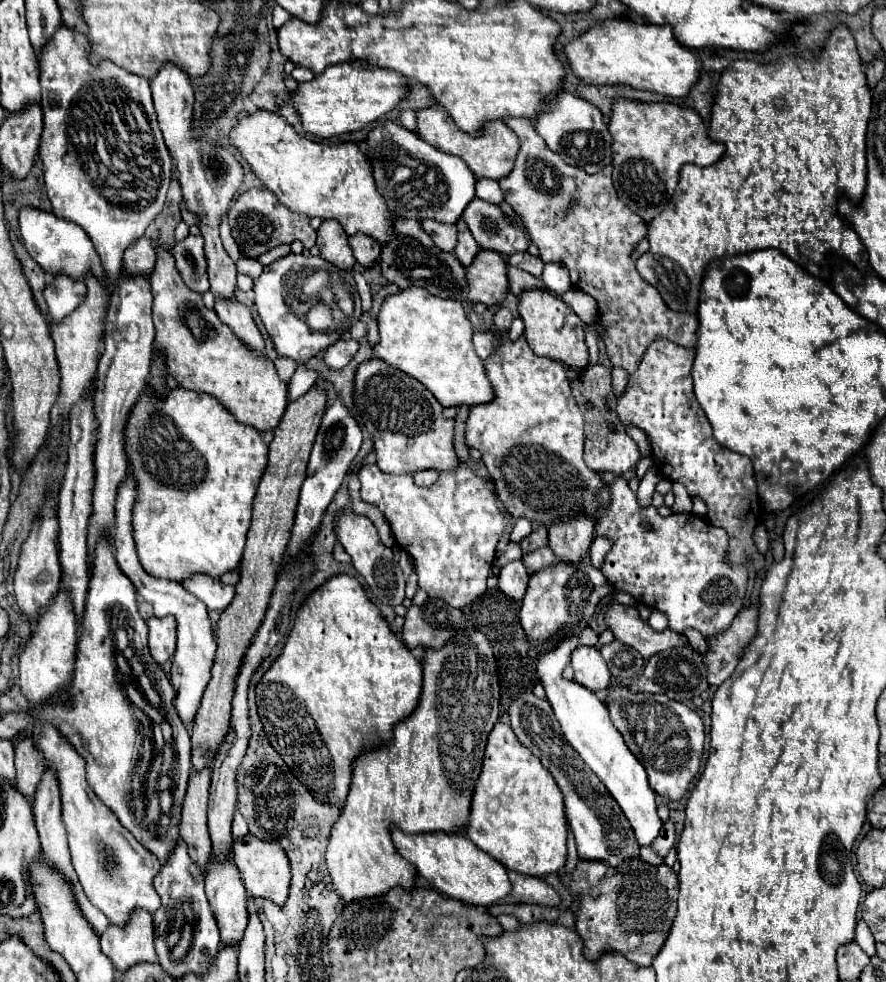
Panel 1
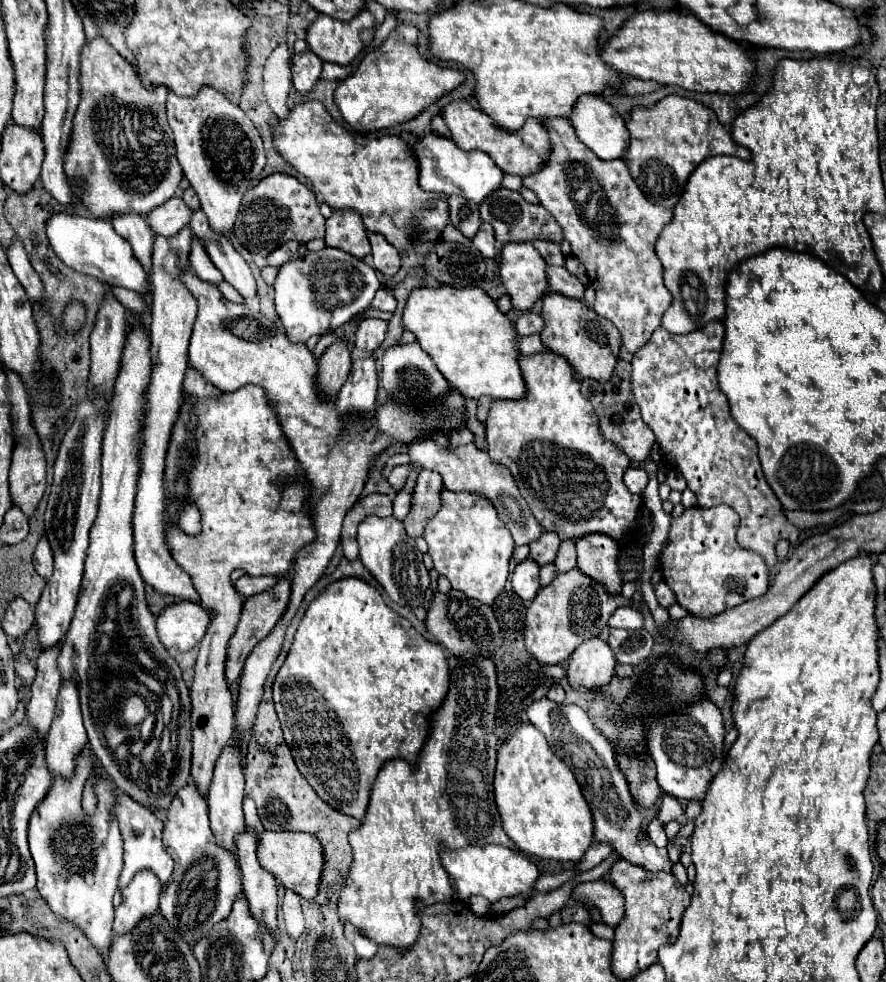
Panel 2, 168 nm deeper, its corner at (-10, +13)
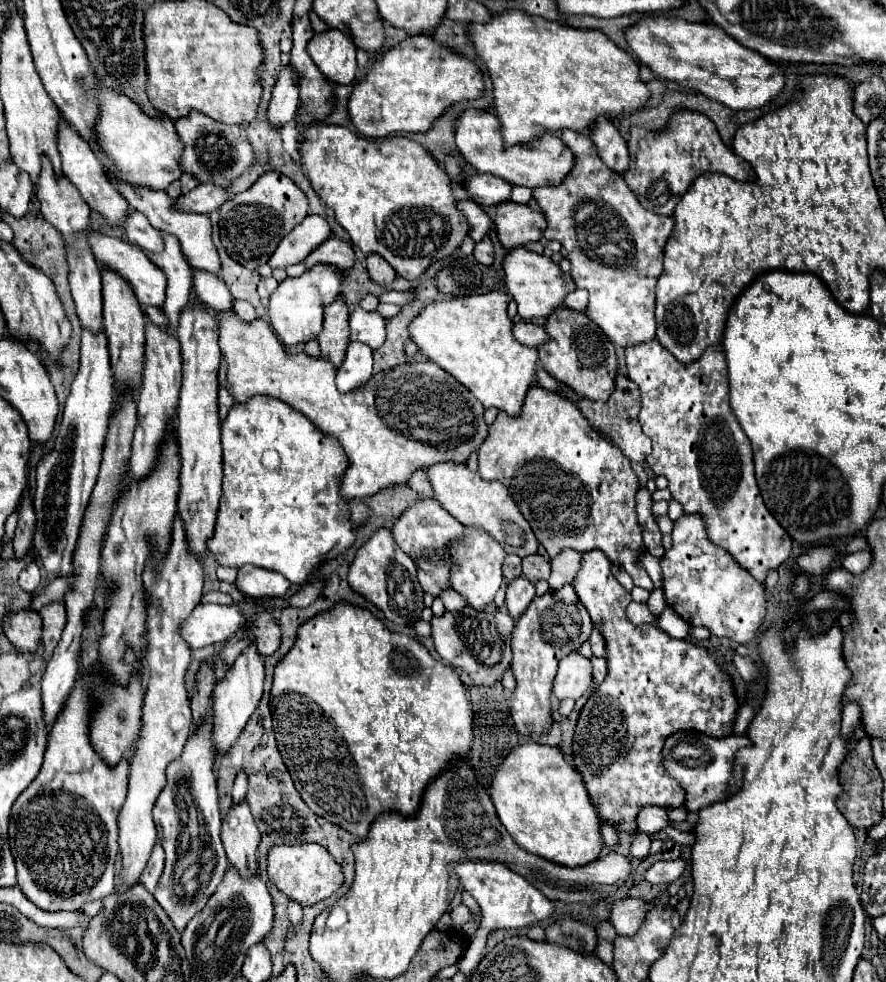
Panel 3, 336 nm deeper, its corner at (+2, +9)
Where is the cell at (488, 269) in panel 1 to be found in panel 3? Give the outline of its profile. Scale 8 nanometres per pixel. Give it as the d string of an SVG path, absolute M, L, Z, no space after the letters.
M516 248L504 256L502 272L506 278L506 292L518 304L518 314L522 318L546 318L552 310L562 306L566 294L576 290L570 274L564 274L558 264L554 264L548 256L540 256L536 252L528 252L526 248Z

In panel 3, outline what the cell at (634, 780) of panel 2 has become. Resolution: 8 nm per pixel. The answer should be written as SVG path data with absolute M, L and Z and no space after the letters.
M590 550L590 552L584 552L584 554L582 554L580 568L578 568L578 572L576 572L576 578L574 578L574 584L572 584L572 586L574 586L574 590L576 590L578 598L580 598L580 602L584 602L584 606L588 608L594 626L604 634L604 640L608 642L608 658L606 658L606 660L608 660L608 676L606 676L606 680L604 680L602 684L598 684L598 686L594 688L594 692L590 694L586 706L584 706L582 712L580 712L580 720L578 720L578 726L576 726L576 732L574 732L574 740L572 740L572 746L574 746L572 756L574 756L574 762L576 762L576 766L578 766L578 770L580 770L582 778L584 778L584 782L586 782L586 788L588 788L588 792L590 792L592 804L594 804L596 810L598 810L598 816L604 818L604 820L608 820L608 822L612 822L612 824L616 824L616 828L618 828L620 832L632 832L632 830L636 830L636 814L638 814L644 806L666 806L666 808L674 808L674 806L682 806L682 804L684 804L684 800L680 798L680 790L676 790L676 782L672 782L670 778L664 778L664 770L662 770L662 766L660 766L660 758L662 758L660 750L662 750L664 740L666 740L670 734L678 732L678 730L696 730L696 732L704 732L704 734L708 734L708 736L728 736L728 734L732 732L732 720L734 720L734 714L736 714L738 704L736 704L736 698L734 698L734 694L732 694L732 682L730 682L728 674L720 670L720 666L716 664L716 660L714 660L704 648L700 648L700 646L696 646L696 644L690 644L690 642L686 642L686 640L670 638L668 634L664 634L664 632L660 632L660 630L656 630L656 628L652 628L652 626L648 626L648 624L646 624L646 626L632 626L630 622L626 622L624 610L626 610L626 606L632 602L632 598L630 598L630 592L626 592L626 590L618 584L618 580L612 576L612 572L610 572L610 560L606 558L604 552L600 552L600 550Z

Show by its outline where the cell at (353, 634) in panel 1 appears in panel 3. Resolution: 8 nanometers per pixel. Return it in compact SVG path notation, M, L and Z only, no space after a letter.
M338 602L328 612L322 612L318 616L314 616L312 620L306 620L300 624L294 646L274 668L270 710L272 710L272 722L274 722L278 750L284 758L284 764L286 764L302 800L318 816L338 824L340 828L348 830L350 834L354 834L360 840L366 838L372 820L382 812L398 810L404 816L412 816L418 810L420 796L422 796L424 788L428 786L428 782L434 778L434 774L438 774L444 766L448 766L450 760L454 760L456 756L468 756L470 744L472 744L472 708L470 708L468 696L464 692L464 684L458 678L458 674L452 668L434 660L430 656L430 652L416 638L390 632L382 624L382 620L378 620L372 612L358 608L350 602Z

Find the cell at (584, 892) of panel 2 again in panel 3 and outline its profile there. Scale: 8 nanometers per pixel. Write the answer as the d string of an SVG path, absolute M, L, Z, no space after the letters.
M624 898L616 900L610 906L610 924L614 926L616 934L636 934L640 928L640 918L644 918L644 910L648 910L646 900L638 898Z

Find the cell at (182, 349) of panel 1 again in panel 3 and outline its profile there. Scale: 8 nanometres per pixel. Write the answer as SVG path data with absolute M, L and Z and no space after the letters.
M210 310L210 314L218 324L218 342L222 350L218 384L226 388L232 398L240 403L257 394L278 398L306 416L324 436L336 438L348 458L348 468L340 476L342 498L362 500L382 488L406 484L416 468L426 468L436 462L466 462L468 456L480 448L480 442L484 442L488 434L488 426L482 420L484 406L480 406L480 402L476 402L476 398L472 398L472 394L468 394L464 386L460 386L450 374L444 374L444 370L440 370L440 366L436 366L434 362L396 366L370 378L368 386L362 386L352 394L340 394L334 382L334 366L322 358L312 358L304 352L288 354L268 322L260 318L256 318L254 322L244 322L234 312L220 314Z

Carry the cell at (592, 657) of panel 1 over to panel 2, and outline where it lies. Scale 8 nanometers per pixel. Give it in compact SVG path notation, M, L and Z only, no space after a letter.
M590 638L568 660L568 682L574 690L604 688L614 676L616 658L606 642Z

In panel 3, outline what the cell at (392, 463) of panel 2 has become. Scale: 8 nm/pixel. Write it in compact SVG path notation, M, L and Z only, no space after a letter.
M417 470L412 474L408 486L416 491L420 498L434 497L432 486L423 470Z

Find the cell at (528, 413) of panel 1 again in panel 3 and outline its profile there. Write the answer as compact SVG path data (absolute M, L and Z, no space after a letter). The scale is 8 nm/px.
M536 384L528 390L520 416L512 418L506 412L498 412L496 420L488 428L486 440L478 448L478 474L484 480L502 482L512 492L512 500L518 502L520 512L530 522L538 542L546 548L550 558L554 558L562 548L572 548L578 552L598 548L610 558L610 562L620 564L632 576L634 586L652 592L654 582L638 564L638 558L646 550L636 518L634 496L640 486L638 478L634 476L630 462L624 458L620 448L600 436L580 414L578 406L566 396L544 390Z

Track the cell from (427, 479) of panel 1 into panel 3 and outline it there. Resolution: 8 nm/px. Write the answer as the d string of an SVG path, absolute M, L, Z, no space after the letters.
M418 498L414 500L402 514L396 518L392 526L392 534L396 538L396 544L416 562L418 566L418 582L424 592L430 592L432 596L438 596L444 588L448 588L448 570L450 570L450 558L444 550L444 546L460 538L464 532L464 526L452 518L436 498Z

